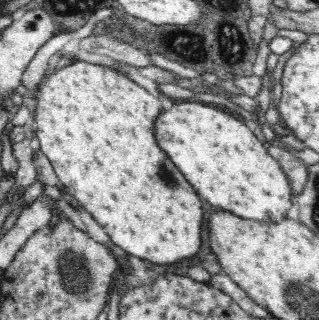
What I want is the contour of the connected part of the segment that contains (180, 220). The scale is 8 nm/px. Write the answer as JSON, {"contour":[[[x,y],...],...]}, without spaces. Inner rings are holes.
{"contour":[[[80,60],[50,73],[34,92],[36,135],[60,180],[60,187],[78,200],[119,248],[131,257],[159,266],[190,259],[201,250],[203,204],[157,143],[155,121],[165,111],[158,98],[110,67]]]}

